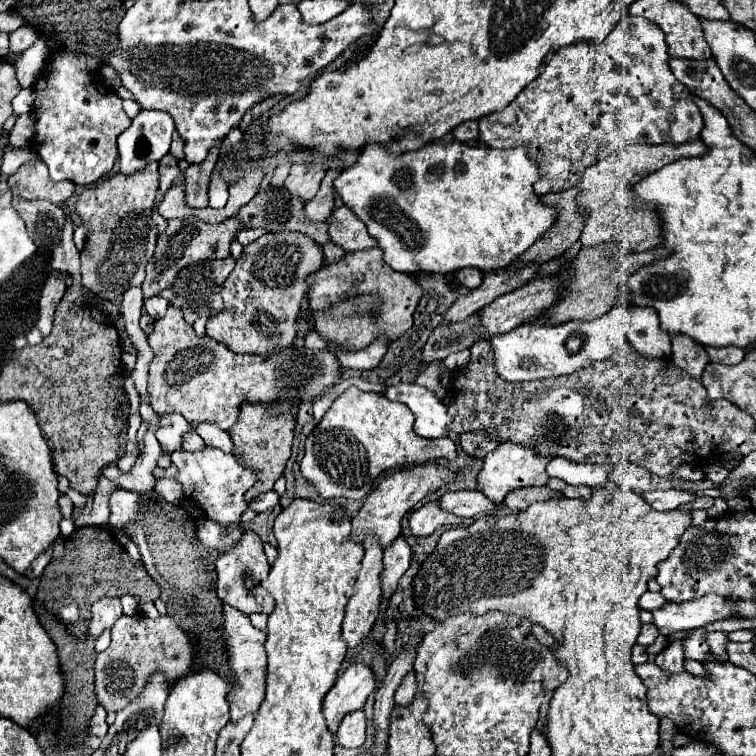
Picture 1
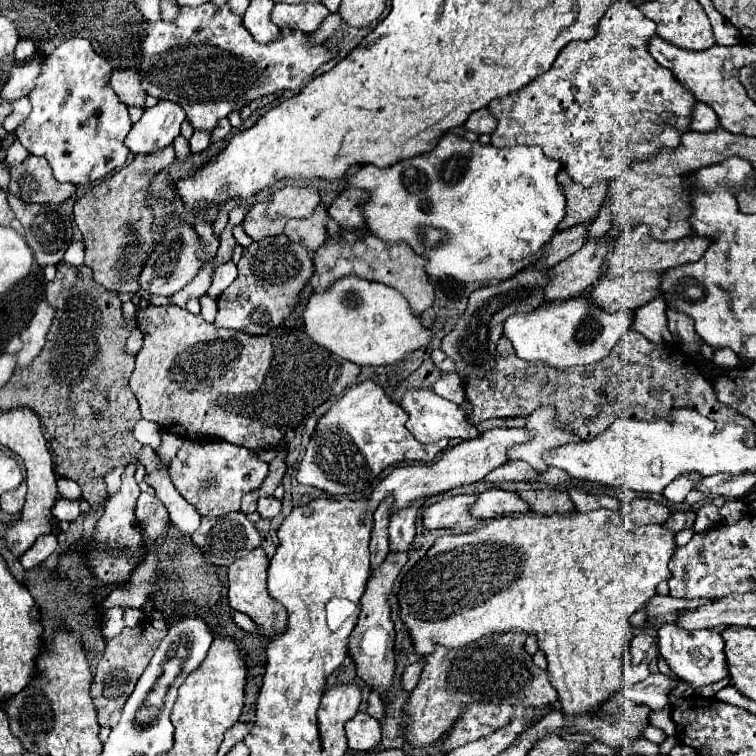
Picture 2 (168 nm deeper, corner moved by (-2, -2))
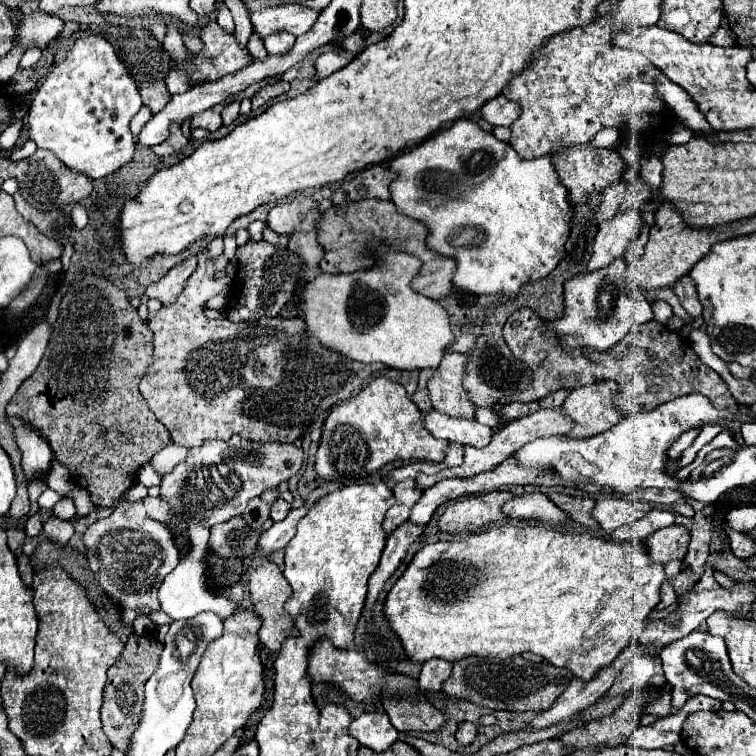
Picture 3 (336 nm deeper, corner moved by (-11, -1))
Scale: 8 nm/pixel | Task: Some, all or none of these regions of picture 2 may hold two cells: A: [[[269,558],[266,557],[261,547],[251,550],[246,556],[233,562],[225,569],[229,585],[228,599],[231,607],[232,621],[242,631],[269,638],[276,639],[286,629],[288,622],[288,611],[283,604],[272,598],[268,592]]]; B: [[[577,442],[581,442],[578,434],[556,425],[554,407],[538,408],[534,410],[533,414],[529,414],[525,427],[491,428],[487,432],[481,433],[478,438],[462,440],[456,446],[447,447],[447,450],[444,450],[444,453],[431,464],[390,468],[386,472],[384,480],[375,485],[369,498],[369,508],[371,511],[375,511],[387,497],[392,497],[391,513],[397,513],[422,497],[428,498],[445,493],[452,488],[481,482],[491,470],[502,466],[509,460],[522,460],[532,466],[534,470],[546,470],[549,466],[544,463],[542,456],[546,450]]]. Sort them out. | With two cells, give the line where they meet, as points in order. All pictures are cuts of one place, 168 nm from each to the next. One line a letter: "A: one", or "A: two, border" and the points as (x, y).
A: two, border (231, 609), (242, 611), (257, 627), (259, 632)
B: two, border (525, 427), (530, 434), (530, 438), (525, 442), (514, 445), (507, 452), (509, 459)

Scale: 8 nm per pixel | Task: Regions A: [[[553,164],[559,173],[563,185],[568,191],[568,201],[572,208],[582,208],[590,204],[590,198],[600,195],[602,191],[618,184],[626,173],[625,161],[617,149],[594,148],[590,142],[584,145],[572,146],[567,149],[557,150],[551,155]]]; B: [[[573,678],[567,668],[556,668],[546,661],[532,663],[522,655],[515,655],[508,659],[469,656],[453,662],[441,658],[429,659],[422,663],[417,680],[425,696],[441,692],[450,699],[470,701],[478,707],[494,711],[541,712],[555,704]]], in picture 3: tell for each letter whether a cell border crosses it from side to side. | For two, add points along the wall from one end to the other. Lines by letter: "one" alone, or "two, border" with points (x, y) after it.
A: one
B: two, border (452, 662), (450, 674), (442, 682), (441, 691)

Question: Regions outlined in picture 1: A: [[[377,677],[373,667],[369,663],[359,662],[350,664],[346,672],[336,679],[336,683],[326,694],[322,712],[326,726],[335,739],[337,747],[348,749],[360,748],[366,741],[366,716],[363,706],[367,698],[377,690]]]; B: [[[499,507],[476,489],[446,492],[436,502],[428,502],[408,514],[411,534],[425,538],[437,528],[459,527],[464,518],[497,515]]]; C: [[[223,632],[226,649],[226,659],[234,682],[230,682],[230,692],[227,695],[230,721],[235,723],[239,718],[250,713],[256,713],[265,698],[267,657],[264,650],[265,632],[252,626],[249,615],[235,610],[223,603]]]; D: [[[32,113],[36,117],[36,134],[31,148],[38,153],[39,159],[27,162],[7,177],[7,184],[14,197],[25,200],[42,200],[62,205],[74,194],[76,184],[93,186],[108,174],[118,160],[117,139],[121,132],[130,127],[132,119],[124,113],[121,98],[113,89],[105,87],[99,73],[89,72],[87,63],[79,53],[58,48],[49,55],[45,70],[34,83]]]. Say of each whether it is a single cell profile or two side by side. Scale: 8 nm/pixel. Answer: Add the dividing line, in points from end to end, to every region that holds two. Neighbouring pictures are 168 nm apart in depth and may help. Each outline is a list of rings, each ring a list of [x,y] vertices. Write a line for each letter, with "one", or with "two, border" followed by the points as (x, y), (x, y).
A: two, border (362, 709), (360, 708), (348, 713), (339, 722), (333, 734)
B: two, border (437, 501), (442, 509), (455, 513), (462, 518)
C: one
D: two, border (40, 158), (47, 167), (48, 175), (52, 179), (69, 179), (75, 184)

